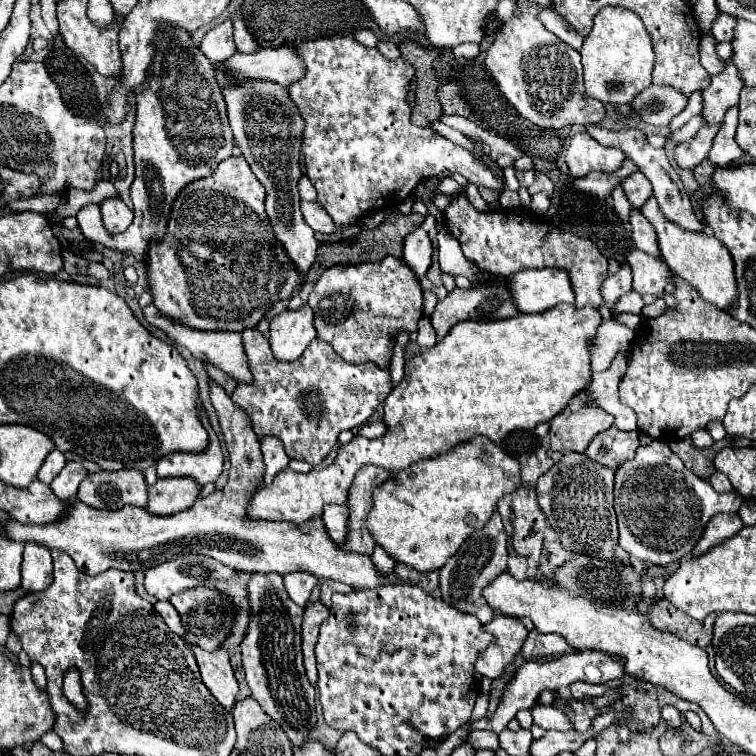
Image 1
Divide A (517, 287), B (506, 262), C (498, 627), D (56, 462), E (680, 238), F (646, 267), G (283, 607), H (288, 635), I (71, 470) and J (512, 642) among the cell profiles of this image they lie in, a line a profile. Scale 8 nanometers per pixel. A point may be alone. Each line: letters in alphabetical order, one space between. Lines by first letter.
A
B
C J
D
E
F
G H
I

